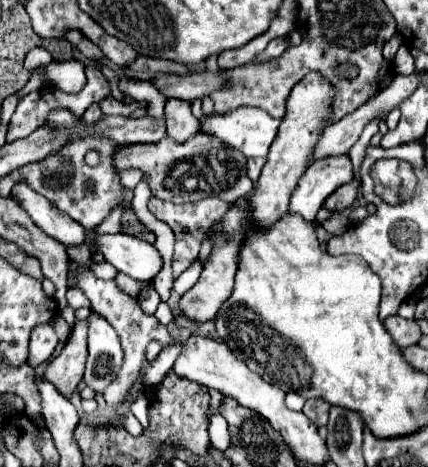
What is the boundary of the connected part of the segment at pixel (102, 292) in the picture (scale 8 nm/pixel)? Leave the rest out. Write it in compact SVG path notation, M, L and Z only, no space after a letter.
M77 264L77 274L75 274L75 284L73 288L79 288L83 290L83 294L89 298L91 302L91 310L101 314L119 334L119 340L121 340L121 346L125 350L125 360L123 360L123 368L119 372L119 382L115 382L115 386L109 386L105 390L105 402L109 406L109 410L117 412L117 410L123 410L123 406L127 404L127 396L131 394L131 388L133 384L137 382L141 370L143 370L143 364L147 364L147 358L145 358L145 350L147 350L147 344L151 340L159 340L163 346L167 344L173 344L173 338L169 336L167 328L151 314L145 314L139 306L137 300L133 300L131 296L123 294L113 280L101 280L93 274L91 266L85 266L85 264Z

